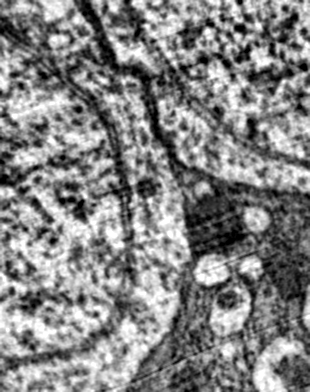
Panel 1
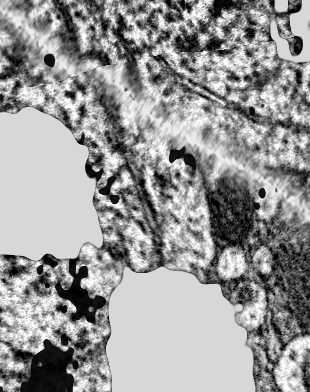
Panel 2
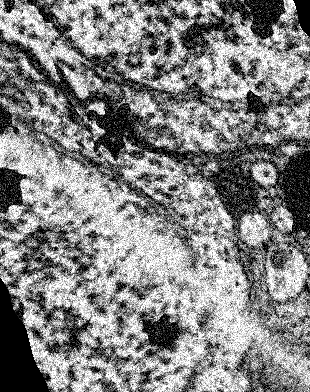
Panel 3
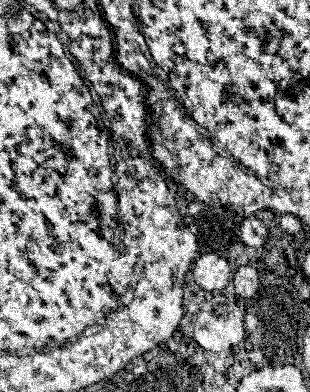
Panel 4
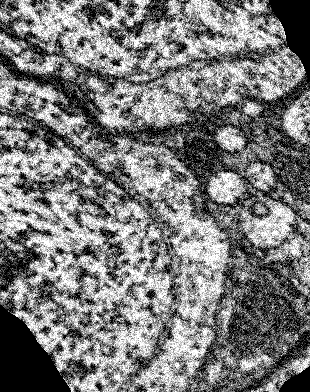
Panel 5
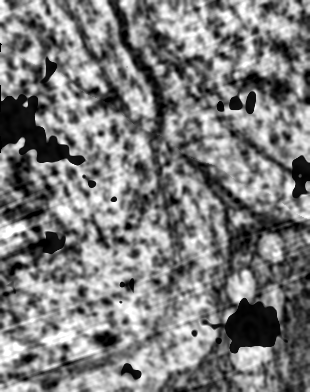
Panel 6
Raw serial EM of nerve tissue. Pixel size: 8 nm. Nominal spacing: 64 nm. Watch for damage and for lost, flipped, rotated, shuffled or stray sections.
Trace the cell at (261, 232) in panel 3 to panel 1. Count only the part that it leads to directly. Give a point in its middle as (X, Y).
(211, 270)

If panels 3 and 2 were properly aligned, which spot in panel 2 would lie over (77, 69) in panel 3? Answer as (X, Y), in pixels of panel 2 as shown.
(87, 22)

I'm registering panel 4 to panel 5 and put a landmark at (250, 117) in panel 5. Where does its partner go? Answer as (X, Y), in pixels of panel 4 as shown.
(281, 230)

